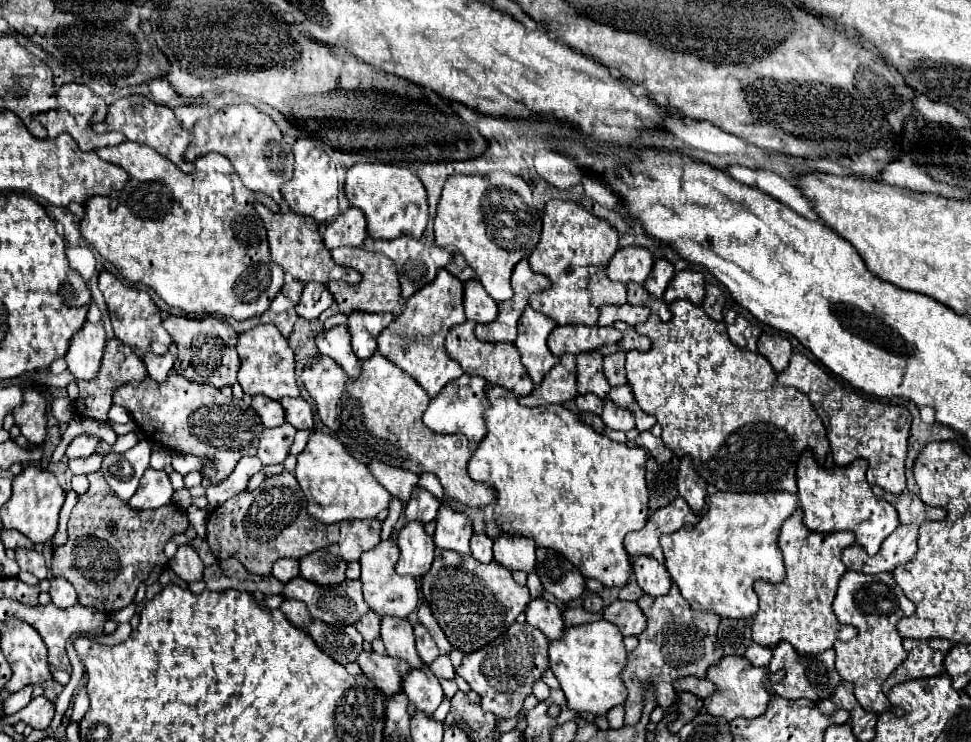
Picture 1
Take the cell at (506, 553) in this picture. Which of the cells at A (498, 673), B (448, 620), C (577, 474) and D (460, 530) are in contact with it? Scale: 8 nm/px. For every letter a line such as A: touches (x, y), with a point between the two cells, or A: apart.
A: apart
B: touches (502, 565)
C: touches (521, 535)
D: apart

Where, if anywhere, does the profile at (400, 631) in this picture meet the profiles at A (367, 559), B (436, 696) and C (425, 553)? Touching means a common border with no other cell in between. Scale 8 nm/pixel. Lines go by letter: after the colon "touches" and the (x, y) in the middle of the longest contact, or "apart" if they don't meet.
A: touches (394, 616)
B: touches (417, 668)
C: apart

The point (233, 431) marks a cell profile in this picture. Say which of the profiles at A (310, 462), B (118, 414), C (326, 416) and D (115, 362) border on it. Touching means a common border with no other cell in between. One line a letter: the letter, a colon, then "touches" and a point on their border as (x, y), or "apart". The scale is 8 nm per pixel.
A: apart
B: touches (124, 408)
C: apart
D: touches (123, 384)

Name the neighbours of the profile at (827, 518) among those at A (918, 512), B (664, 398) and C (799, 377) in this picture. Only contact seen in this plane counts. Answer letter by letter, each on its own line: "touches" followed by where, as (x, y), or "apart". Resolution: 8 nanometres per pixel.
A: touches (892, 506)
B: touches (796, 471)
C: touches (866, 469)

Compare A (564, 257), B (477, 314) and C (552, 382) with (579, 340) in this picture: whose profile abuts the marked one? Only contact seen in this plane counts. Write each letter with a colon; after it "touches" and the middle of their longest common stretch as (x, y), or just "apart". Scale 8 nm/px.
A: touches (577, 325)
B: apart
C: touches (568, 352)

